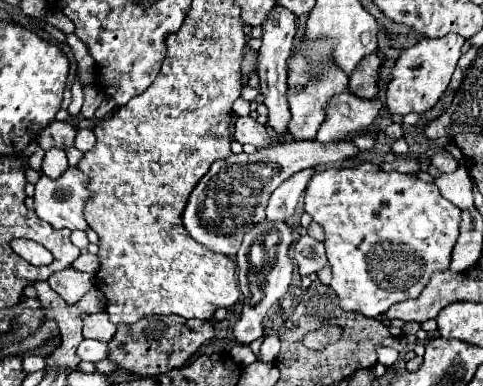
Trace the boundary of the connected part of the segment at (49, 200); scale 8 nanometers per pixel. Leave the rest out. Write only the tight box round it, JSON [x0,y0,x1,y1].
[34,168,90,230]

